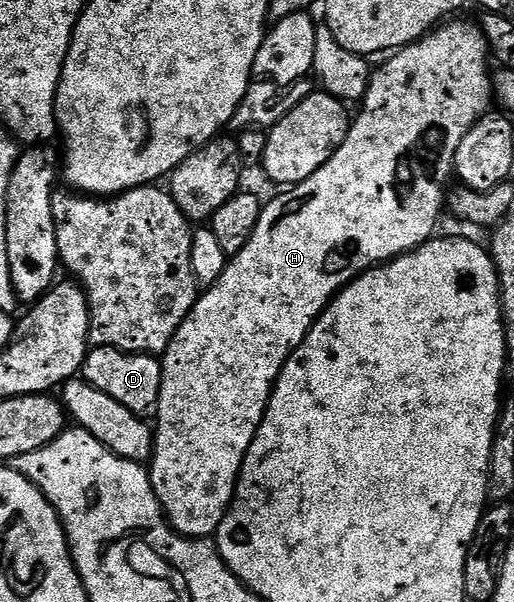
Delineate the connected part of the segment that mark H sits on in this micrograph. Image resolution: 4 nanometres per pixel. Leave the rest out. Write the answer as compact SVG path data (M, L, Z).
M450 20L440 27L434 28L432 32L416 41L414 45L406 45L405 48L396 50L388 58L389 62L381 70L374 72L369 79L369 86L365 92L365 100L360 102L361 114L352 118L347 139L303 183L286 188L273 202L266 204L261 211L261 218L243 251L231 258L229 265L219 275L215 284L208 286L198 296L193 310L187 315L187 319L175 331L167 351L163 354L161 361L161 394L155 414L155 428L153 431L153 456L148 462L149 482L159 499L165 516L169 518L175 532L182 537L194 539L209 539L217 532L217 528L223 523L227 515L229 505L233 501L233 493L237 489L237 480L241 474L241 464L259 431L259 423L267 411L269 397L273 394L273 385L277 377L283 371L287 359L303 343L305 336L311 331L311 327L319 319L330 301L341 292L345 286L351 284L359 275L363 275L368 269L375 269L386 261L394 261L396 257L402 257L404 253L412 253L425 241L430 240L438 232L437 220L441 217L441 209L447 205L447 186L450 184L453 172L453 156L459 151L459 143L471 127L490 112L495 101L495 81L489 77L489 61L491 54L489 44L486 43L484 35L476 24L468 25L465 21Z

